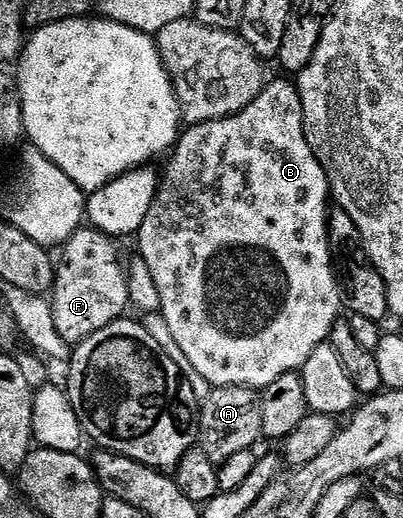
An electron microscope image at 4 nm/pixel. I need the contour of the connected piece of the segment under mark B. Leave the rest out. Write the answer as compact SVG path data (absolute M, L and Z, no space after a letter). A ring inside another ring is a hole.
M276 80L273 84L272 81L265 83L264 89L258 94L258 98L254 98L254 102L250 102L250 106L246 106L246 110L242 110L238 114L227 116L221 120L211 120L210 122L202 122L201 124L193 124L185 127L183 131L181 131L174 147L171 149L170 157L171 156L172 161L169 162L168 169L162 172L162 175L159 177L156 197L150 206L150 214L146 214L146 222L142 222L138 233L141 256L139 259L142 261L142 264L150 270L150 275L158 288L158 295L161 298L161 306L158 312L164 317L166 324L169 326L170 334L174 336L174 341L178 344L181 354L188 359L187 367L196 371L197 374L208 383L208 386L215 386L217 388L251 388L253 390L263 390L267 388L275 379L278 379L280 375L284 375L287 372L299 373L306 362L306 358L310 358L310 354L314 354L316 347L325 343L325 341L331 337L332 328L336 325L336 321L342 312L342 288L338 283L336 269L332 267L332 255L328 249L328 217L330 215L328 179L304 133L304 115L302 114L299 87L297 87L295 83L287 84L284 80Z

